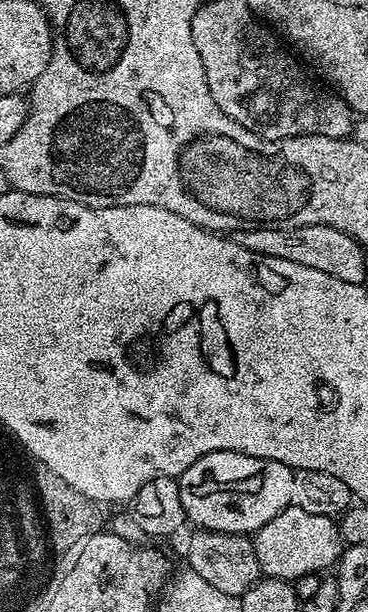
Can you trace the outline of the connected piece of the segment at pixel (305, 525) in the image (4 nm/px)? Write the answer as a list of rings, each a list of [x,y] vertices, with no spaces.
[[[294,505],[287,507],[271,521],[265,521],[261,529],[254,532],[253,542],[259,570],[269,579],[294,581],[306,575],[319,575],[326,567],[338,564],[345,544],[339,536],[339,524],[329,517],[317,517],[317,513],[305,513],[305,509]]]

